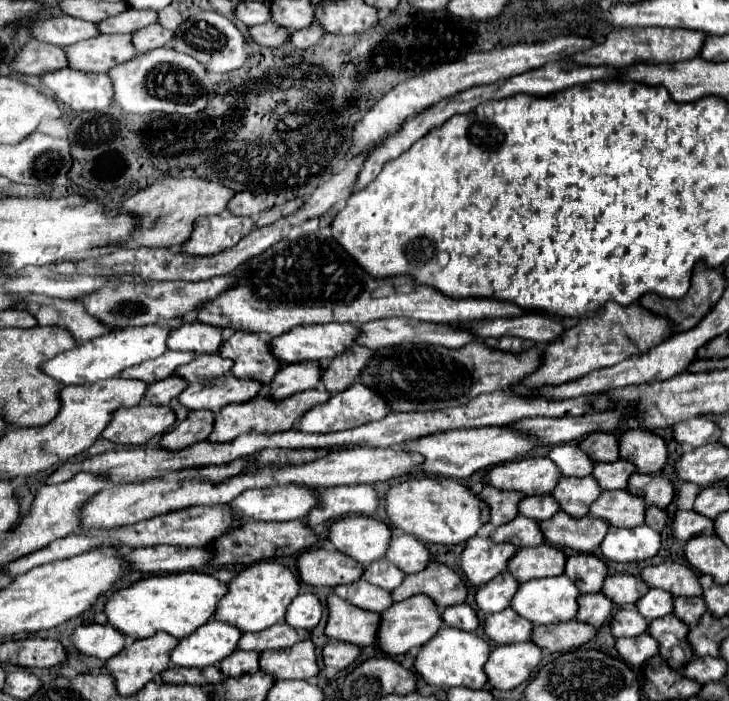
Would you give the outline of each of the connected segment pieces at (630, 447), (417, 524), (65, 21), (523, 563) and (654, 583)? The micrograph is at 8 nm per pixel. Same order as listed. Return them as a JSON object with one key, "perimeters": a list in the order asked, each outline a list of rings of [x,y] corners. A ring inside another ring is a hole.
{"perimeters":[[[[627,430],[621,436],[621,458],[637,466],[641,474],[657,474],[667,464],[667,442],[649,430]]],[[[413,476],[391,486],[387,492],[387,514],[391,524],[431,544],[461,544],[473,538],[485,524],[483,508],[485,502],[481,498],[477,498],[467,486],[449,478]]],[[[53,16],[53,18],[43,18],[43,20],[35,20],[31,26],[31,34],[37,40],[45,40],[49,44],[57,44],[57,46],[71,46],[77,44],[81,40],[89,40],[99,36],[99,28],[93,22],[85,22],[81,18],[73,18],[73,16]]],[[[543,542],[535,548],[521,548],[509,562],[509,572],[513,572],[521,582],[533,578],[561,576],[565,572],[565,562],[567,556],[561,548]]],[[[663,562],[659,566],[647,566],[641,572],[641,578],[651,588],[663,588],[673,592],[673,596],[701,596],[701,584],[699,574],[679,562]]]]}

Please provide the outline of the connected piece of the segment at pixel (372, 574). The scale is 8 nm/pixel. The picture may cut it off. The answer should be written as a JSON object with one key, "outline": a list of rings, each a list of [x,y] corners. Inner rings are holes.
{"outline":[[[381,558],[381,560],[375,560],[373,564],[369,564],[365,568],[365,574],[363,574],[363,580],[379,586],[379,588],[385,588],[385,590],[395,590],[403,580],[405,580],[405,572],[399,570],[391,560],[387,558]]]}

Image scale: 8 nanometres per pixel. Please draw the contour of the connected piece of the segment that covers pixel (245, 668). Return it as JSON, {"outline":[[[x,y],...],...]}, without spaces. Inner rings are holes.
{"outline":[[[237,650],[233,652],[233,656],[227,656],[219,668],[221,672],[227,676],[227,674],[233,674],[233,676],[243,676],[243,674],[253,674],[259,670],[259,658],[261,658],[261,652],[243,652],[243,650]]]}

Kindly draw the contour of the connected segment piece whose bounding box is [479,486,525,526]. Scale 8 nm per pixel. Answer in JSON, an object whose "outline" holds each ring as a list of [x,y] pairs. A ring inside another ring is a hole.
{"outline":[[[485,486],[483,492],[479,494],[489,506],[491,506],[491,524],[501,526],[513,520],[517,512],[517,504],[525,498],[523,492],[515,490],[497,490],[493,486]]]}

